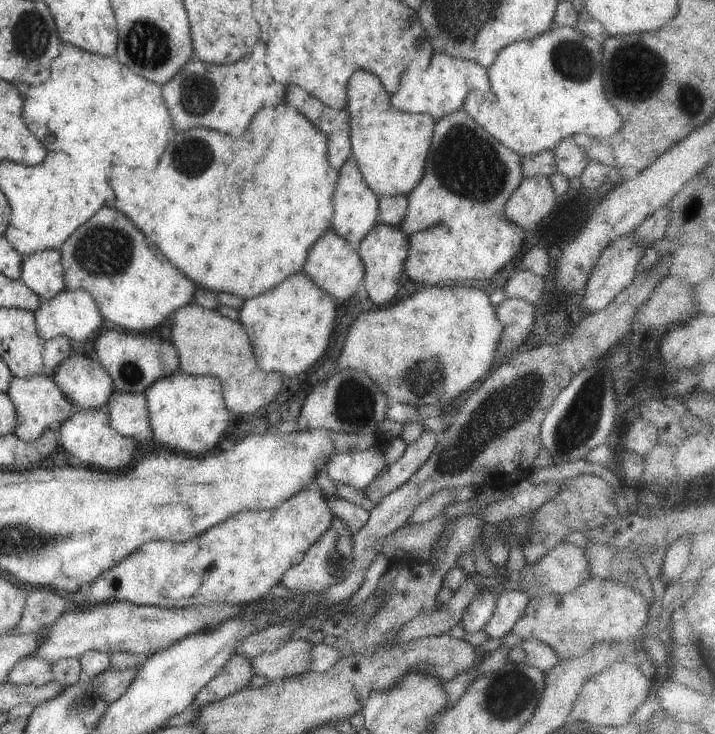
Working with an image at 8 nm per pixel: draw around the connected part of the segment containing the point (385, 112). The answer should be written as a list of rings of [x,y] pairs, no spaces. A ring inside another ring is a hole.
[[[356,70],[348,80],[351,158],[356,161],[366,184],[379,196],[406,195],[423,177],[432,142],[434,120],[429,114],[404,114],[390,106],[380,80],[370,72]]]

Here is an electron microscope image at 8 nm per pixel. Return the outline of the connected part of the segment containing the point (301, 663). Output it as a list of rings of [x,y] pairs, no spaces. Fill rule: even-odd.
[[[307,638],[290,639],[274,652],[255,656],[251,660],[253,673],[271,681],[310,672],[313,645]]]

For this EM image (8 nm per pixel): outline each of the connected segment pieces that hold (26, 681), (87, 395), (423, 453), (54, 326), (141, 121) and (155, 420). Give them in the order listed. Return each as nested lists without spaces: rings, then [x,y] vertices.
[[[30,655],[17,662],[7,676],[8,683],[18,686],[39,687],[51,680],[51,666],[45,660]]]
[[[72,352],[51,376],[75,408],[106,409],[115,390],[113,380],[98,361]]]
[[[426,431],[415,442],[408,443],[400,458],[386,468],[363,490],[364,496],[377,503],[387,494],[403,485],[434,452],[437,434]]]
[[[65,289],[50,300],[41,301],[40,306],[33,313],[38,336],[44,340],[60,335],[70,340],[84,342],[91,334],[103,330],[104,322],[96,301],[89,292],[82,289]]]
[[[61,41],[58,56],[50,64],[50,80],[34,84],[18,84],[24,98],[24,122],[28,130],[44,145],[47,151],[64,152],[72,158],[84,158],[90,162],[124,164],[130,168],[152,170],[158,164],[160,152],[164,152],[168,140],[174,136],[172,119],[166,108],[161,85],[148,82],[133,70],[118,64],[114,56],[91,53],[73,44]]]
[[[178,372],[154,381],[144,392],[149,410],[149,421],[154,434],[154,442],[158,442],[164,449],[185,455],[208,455],[217,451],[220,438],[224,436],[232,414],[226,408],[220,379],[210,376],[188,376]]]

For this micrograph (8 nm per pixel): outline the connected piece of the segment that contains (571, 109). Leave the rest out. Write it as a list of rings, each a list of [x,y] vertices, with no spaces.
[[[554,26],[548,32],[530,40],[508,45],[500,49],[496,62],[490,68],[484,68],[486,78],[480,68],[470,68],[466,80],[470,92],[465,98],[464,110],[476,120],[476,124],[489,132],[490,136],[496,137],[496,140],[520,156],[554,150],[563,138],[572,135],[608,138],[623,125],[623,120],[604,96],[600,46],[600,43],[582,35],[575,27]]]

